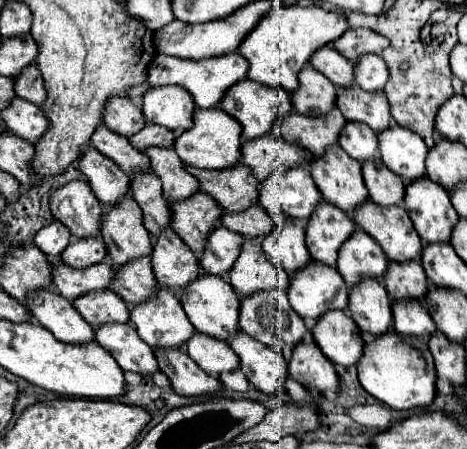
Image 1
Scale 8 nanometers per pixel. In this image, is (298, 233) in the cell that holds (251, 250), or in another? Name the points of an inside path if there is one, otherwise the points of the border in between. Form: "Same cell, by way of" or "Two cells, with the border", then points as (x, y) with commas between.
Two cells, with the border (261, 240), (261, 246), (269, 260), (273, 263), (273, 266), (284, 270), (284, 273), (288, 275)

